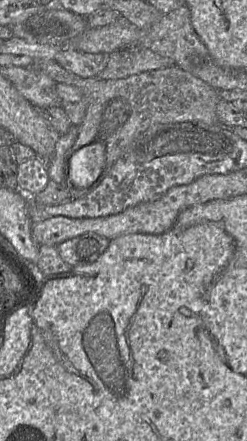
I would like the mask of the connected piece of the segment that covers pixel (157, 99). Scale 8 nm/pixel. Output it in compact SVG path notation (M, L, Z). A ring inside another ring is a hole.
M38 60L32 64L31 68L48 75L57 83L64 83L81 89L86 98L87 107L84 119L77 126L76 141L67 152L68 180L77 189L88 188L90 192L97 187L125 150L154 125L185 121L201 121L207 124L219 123L216 115L216 106L221 100L219 91L176 65L114 80L99 77L82 78L64 69L55 60Z

